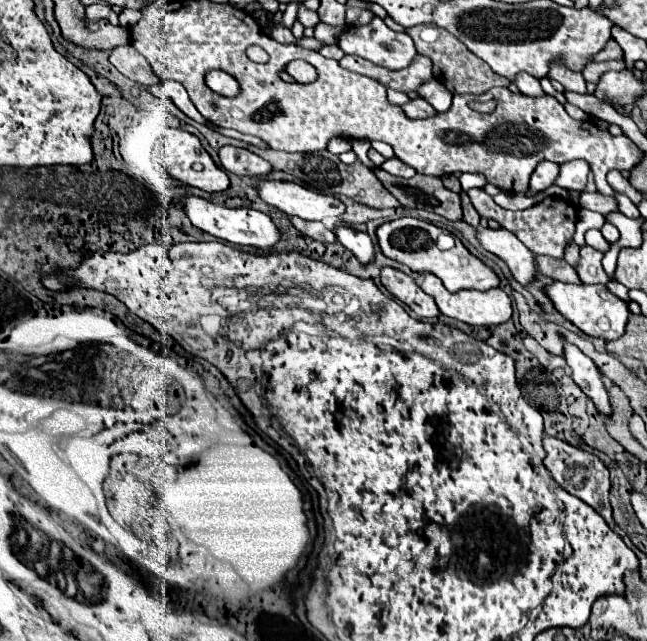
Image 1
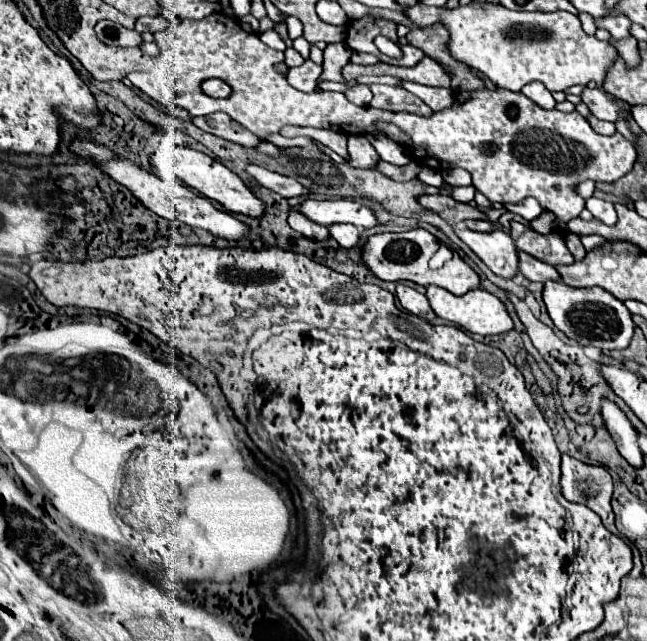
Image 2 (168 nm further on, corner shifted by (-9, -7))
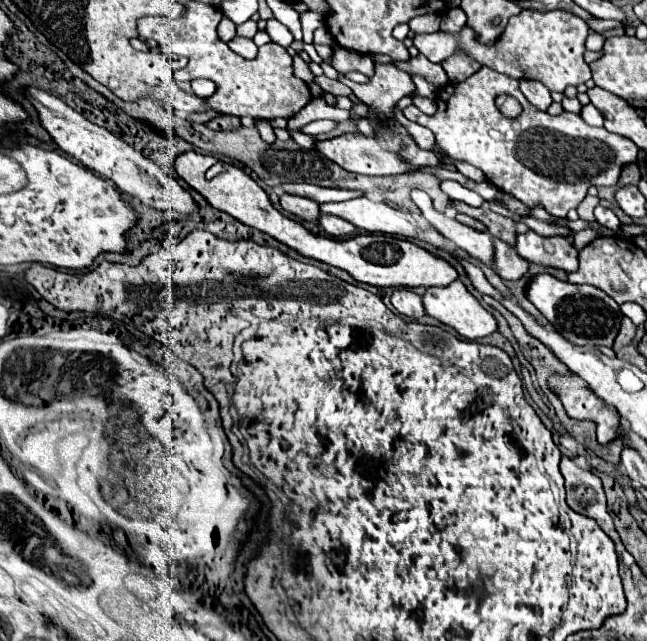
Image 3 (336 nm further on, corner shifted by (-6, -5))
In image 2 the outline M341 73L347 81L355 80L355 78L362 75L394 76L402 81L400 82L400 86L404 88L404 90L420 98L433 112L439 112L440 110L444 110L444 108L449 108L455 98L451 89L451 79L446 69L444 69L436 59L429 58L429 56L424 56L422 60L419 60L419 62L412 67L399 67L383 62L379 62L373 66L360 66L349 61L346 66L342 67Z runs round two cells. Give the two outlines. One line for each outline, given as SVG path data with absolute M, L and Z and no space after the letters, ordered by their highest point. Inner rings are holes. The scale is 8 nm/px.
M424 56L412 67L399 67L383 62L373 66L360 66L349 61L346 66L342 67L341 73L347 81L355 80L355 78L362 75L386 75L394 76L401 81L451 89L451 79L446 69L436 59L429 58L429 56Z
M409 81L400 82L400 86L407 92L411 92L411 94L420 98L433 112L439 112L440 110L444 110L444 108L449 108L455 98L452 89L425 86Z

